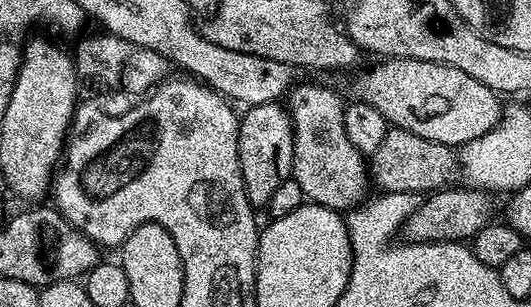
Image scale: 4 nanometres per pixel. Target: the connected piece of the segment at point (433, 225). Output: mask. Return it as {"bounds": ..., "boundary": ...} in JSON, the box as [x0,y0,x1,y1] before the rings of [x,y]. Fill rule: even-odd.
{"bounds":[400,187,495,245],"boundary":[[[447,187],[429,194],[413,212],[406,216],[406,222],[403,223],[400,233],[407,242],[416,245],[433,241],[466,243],[474,238],[485,225],[495,220],[493,192],[469,187],[454,188]]]}

